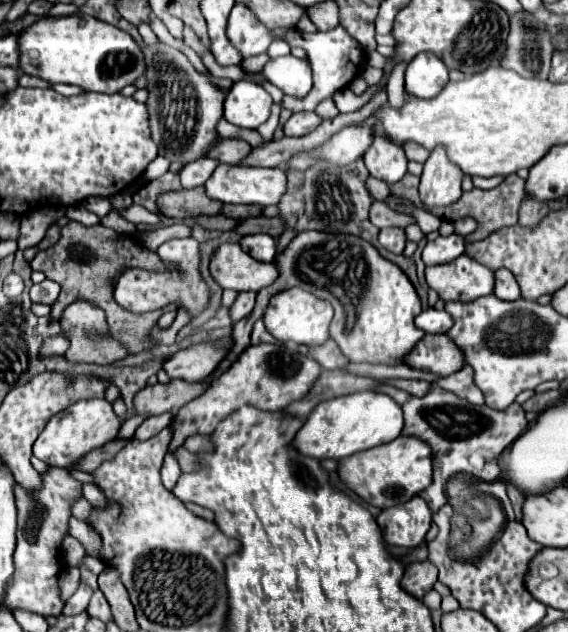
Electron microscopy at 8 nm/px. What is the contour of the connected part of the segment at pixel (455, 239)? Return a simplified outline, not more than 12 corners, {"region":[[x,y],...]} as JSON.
{"region":[[460,235],[438,237],[422,251],[426,265],[454,261],[464,253]]}

